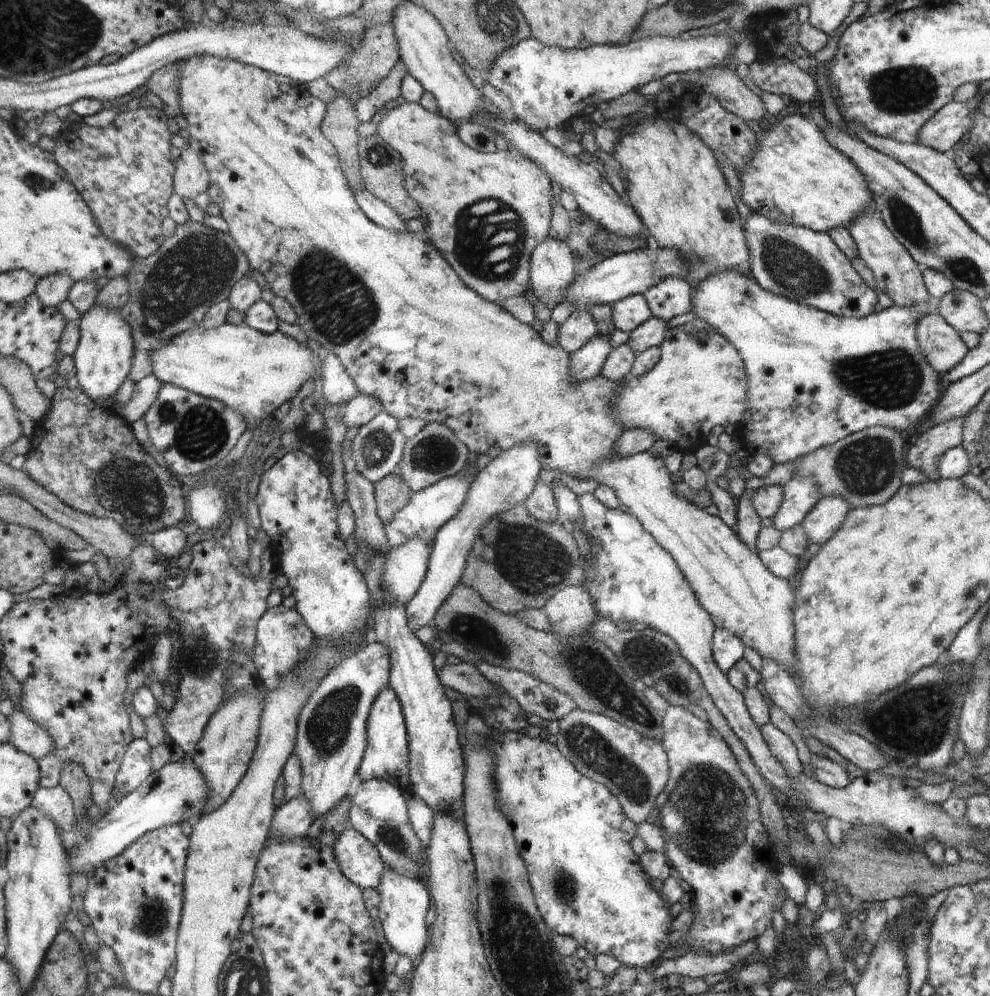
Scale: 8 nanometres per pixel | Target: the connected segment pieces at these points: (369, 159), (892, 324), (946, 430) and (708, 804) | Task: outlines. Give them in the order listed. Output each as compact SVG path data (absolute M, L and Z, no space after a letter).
M378 133L362 138L360 150L362 182L368 192L372 192L375 197L389 204L390 208L393 208L394 212L402 217L402 220L419 218L422 215L420 206L416 204L413 197L409 196L404 187L405 161L402 160L401 153L391 145L386 144L386 141L382 140Z
M718 270L710 274L709 278L702 280L693 289L693 307L696 310L696 317L705 320L713 326L730 344L737 348L744 358L745 370L749 377L748 398L746 399L745 418L740 426L744 430L744 443L751 454L768 454L772 458L774 465L786 464L797 458L806 456L811 452L818 451L819 448L828 447L837 443L840 439L845 439L854 432L860 432L872 426L886 426L894 428L899 433L904 433L906 428L912 428L914 424L922 422L928 418L932 408L936 406L940 398L940 376L933 369L932 365L925 359L921 352L920 342L917 340L917 324L920 322L920 314L914 308L906 306L896 306L882 310L882 312L870 314L864 318L838 317L834 314L798 304L784 296L778 296L768 290L763 289L753 276L744 276L734 270Z
M954 418L920 432L908 450L906 465L922 470L929 479L938 482L941 479L938 462L946 450L962 444L963 424L964 418Z
M670 705L667 710L663 712L665 735L662 738L662 746L665 748L667 754L667 761L669 766L669 777L664 790L658 795L656 802L656 814L657 819L655 823L660 827L666 827L666 850L664 854L669 856L670 864L676 866L676 870L680 872L681 880L685 880L690 884L692 888L692 910L694 911L694 922L690 927L690 932L686 936L687 945L693 949L693 952L699 955L715 955L724 952L729 952L736 946L740 946L748 940L756 940L766 928L769 928L772 924L772 916L774 910L778 910L784 904L784 901L788 899L784 887L778 882L778 872L772 868L772 856L766 856L766 852L774 852L774 847L768 840L768 834L766 834L766 828L762 822L760 822L760 807L754 789L750 784L750 781L744 772L740 770L736 756L732 754L730 748L720 733L708 722L698 720L696 716L692 716L688 710L684 710L684 707L678 705Z

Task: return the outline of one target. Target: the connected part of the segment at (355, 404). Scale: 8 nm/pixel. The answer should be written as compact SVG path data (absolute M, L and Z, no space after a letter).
M359 392L340 408L340 418L348 428L360 428L382 411L383 406L377 398Z

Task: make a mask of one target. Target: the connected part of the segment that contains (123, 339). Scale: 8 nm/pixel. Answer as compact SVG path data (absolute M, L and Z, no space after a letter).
M94 306L81 318L81 342L75 354L77 378L82 389L96 402L114 400L133 372L137 341L134 328L126 322L120 310Z

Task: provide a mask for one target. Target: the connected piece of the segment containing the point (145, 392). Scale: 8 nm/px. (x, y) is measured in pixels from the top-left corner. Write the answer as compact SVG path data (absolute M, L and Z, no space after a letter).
M155 373L150 374L143 378L140 382L136 383L133 399L124 408L120 406L116 412L123 415L130 424L144 419L148 414L148 410L154 406L154 402L158 400L162 388L165 383L156 376Z

